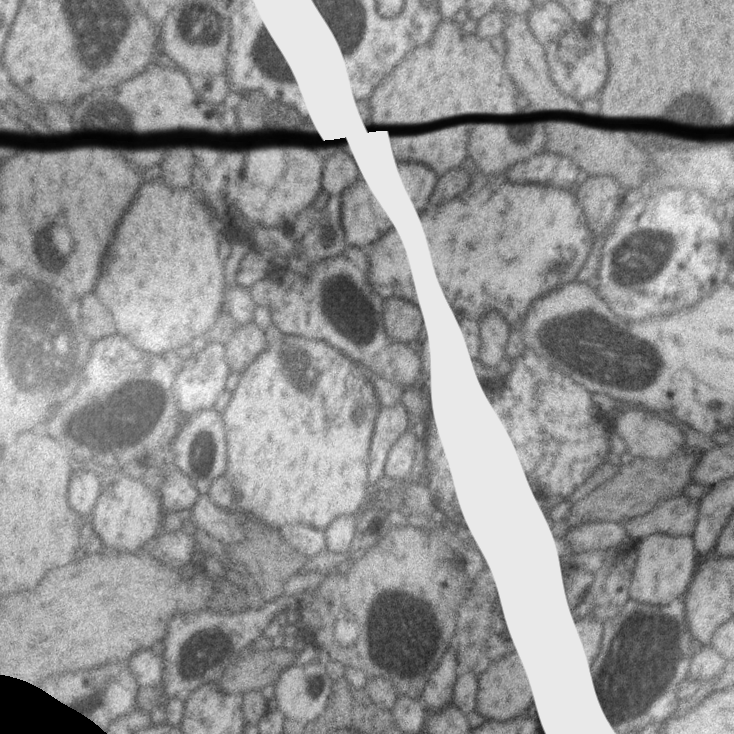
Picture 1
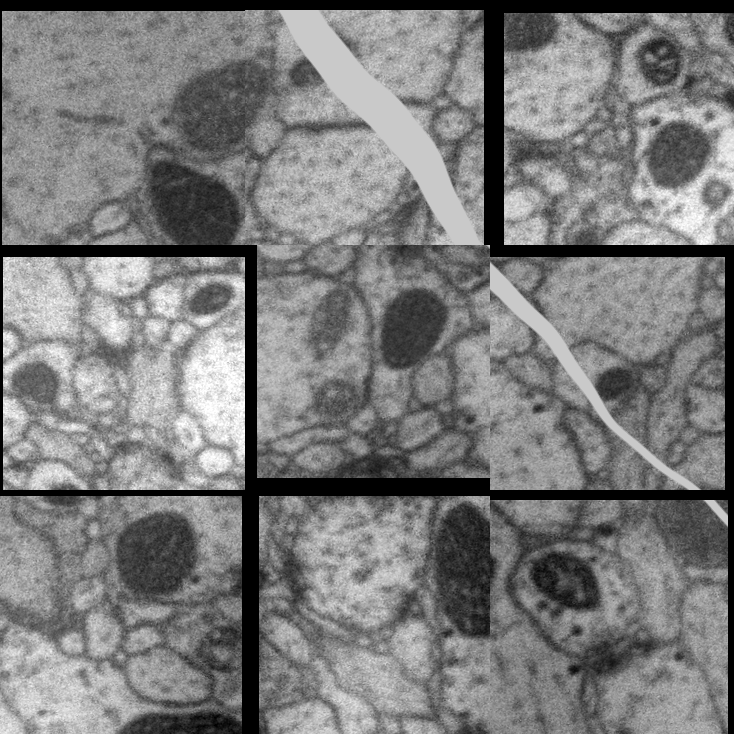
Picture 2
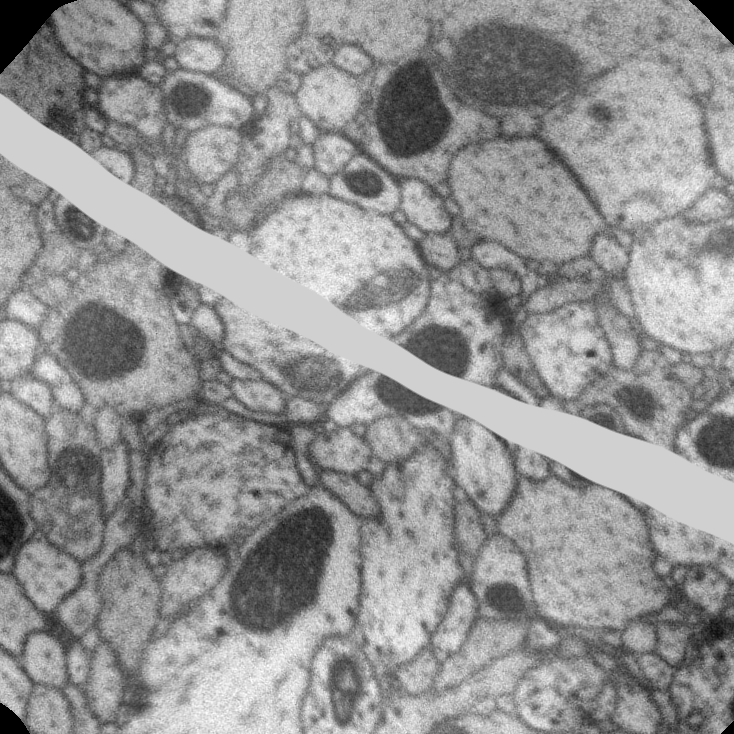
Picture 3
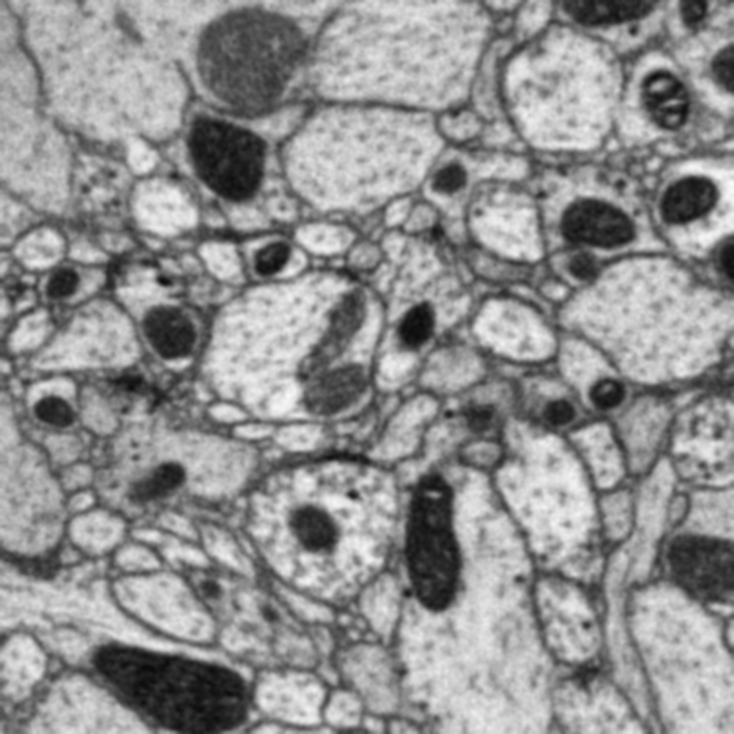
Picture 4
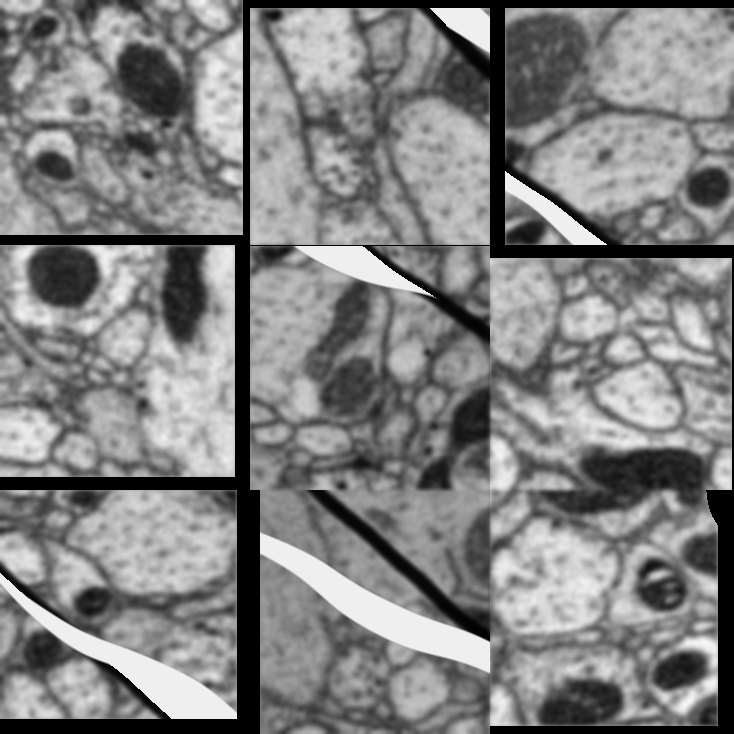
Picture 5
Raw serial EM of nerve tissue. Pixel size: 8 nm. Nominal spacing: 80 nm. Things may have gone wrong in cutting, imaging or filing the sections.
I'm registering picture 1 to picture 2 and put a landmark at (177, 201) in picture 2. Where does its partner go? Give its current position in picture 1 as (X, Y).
(98, 427)

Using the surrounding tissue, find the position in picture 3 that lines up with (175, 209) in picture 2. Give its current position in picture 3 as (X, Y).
(397, 104)

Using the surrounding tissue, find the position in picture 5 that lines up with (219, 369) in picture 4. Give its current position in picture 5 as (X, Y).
(210, 126)

